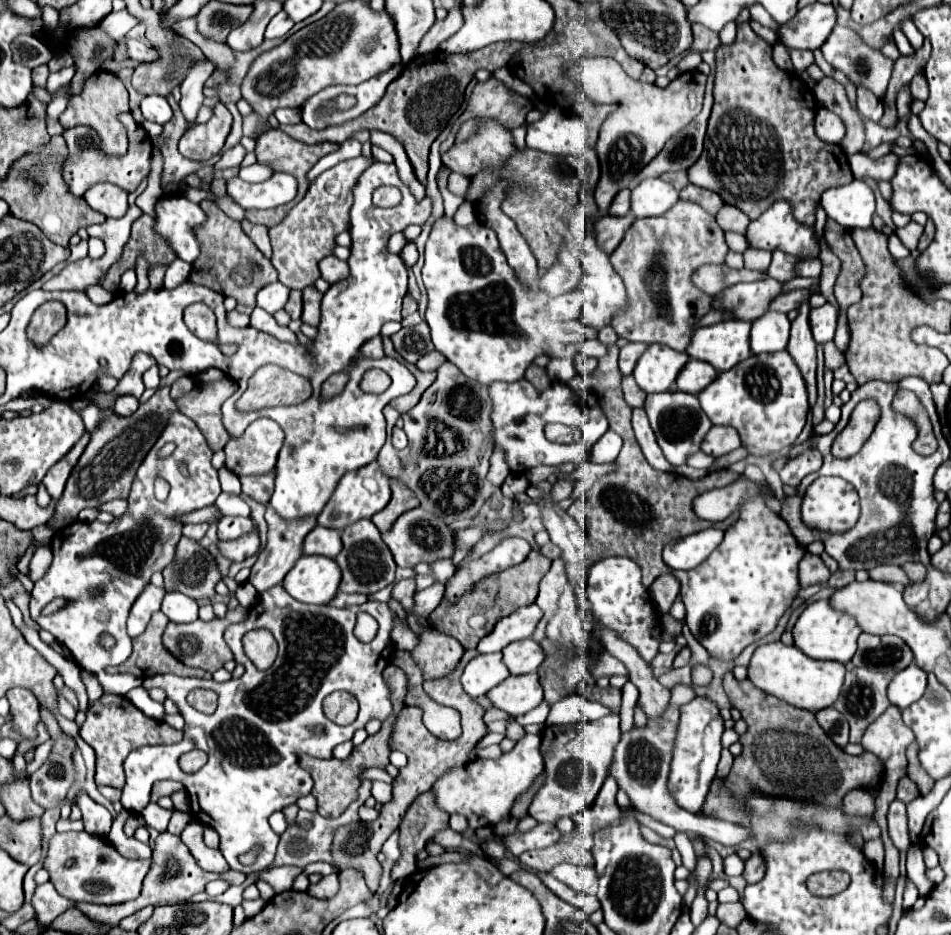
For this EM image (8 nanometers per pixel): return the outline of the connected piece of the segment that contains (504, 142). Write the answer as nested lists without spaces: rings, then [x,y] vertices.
[[[479,119],[479,131],[463,145],[453,145],[443,155],[443,163],[461,175],[473,177],[475,173],[499,165],[513,153],[511,133],[495,121]]]

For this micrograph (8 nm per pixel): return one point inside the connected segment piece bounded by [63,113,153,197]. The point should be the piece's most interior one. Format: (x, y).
(86, 164)

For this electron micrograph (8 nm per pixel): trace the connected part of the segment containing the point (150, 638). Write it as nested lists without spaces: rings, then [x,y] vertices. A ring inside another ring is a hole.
[[[157,611],[151,617],[151,623],[147,625],[145,633],[133,639],[133,653],[131,657],[119,667],[121,673],[131,673],[139,679],[153,677],[157,673],[173,673],[181,677],[211,677],[203,669],[191,669],[177,661],[163,645],[163,633],[169,619]]]

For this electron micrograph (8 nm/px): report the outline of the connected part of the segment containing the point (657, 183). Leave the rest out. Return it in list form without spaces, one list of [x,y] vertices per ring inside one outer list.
[[[645,179],[631,191],[631,213],[635,217],[663,215],[679,201],[679,191],[663,179]]]

